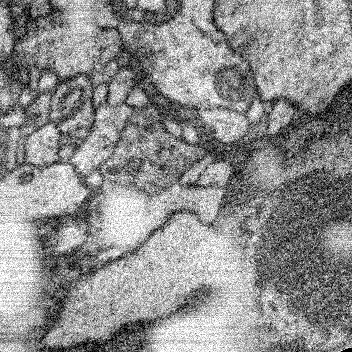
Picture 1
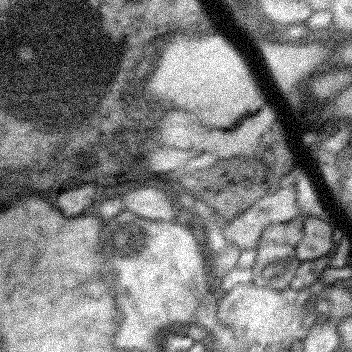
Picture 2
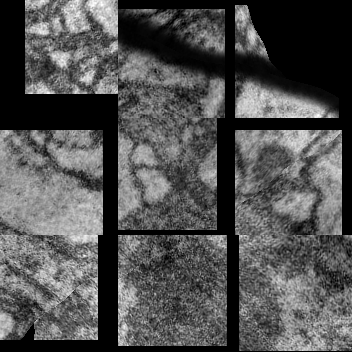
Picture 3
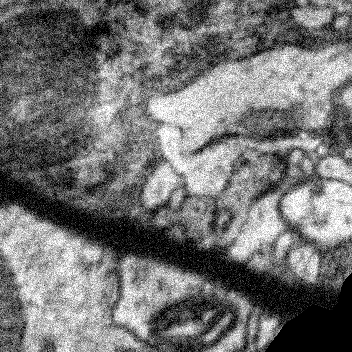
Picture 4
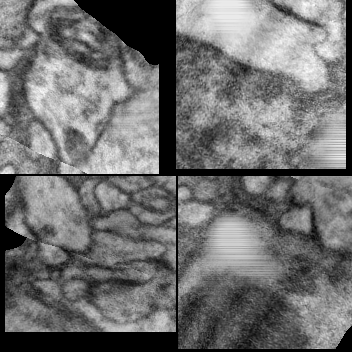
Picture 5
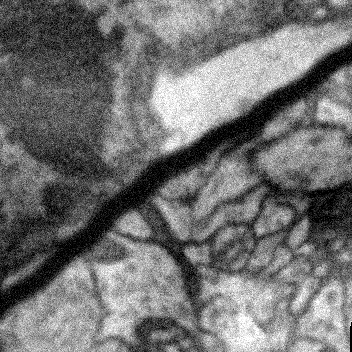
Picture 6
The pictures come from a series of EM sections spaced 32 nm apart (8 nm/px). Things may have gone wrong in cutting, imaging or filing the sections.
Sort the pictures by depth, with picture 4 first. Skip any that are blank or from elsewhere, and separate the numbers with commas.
4, 5, 6, 3, 2, 1

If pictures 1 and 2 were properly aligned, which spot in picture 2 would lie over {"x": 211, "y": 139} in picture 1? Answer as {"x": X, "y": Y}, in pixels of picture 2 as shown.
{"x": 166, "y": 193}

